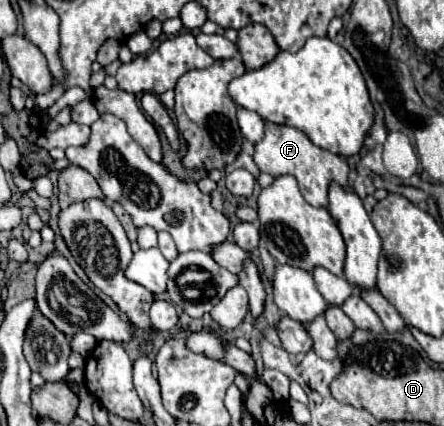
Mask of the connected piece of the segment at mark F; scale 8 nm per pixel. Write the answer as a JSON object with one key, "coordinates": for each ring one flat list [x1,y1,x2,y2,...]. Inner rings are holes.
{"coordinates":[[266,123,266,133,264,133,264,139,256,145,254,161,260,167,260,171,270,173,272,177,282,177,282,175,296,177,304,199,314,207,326,207,328,205,330,183,338,183,344,189,350,187,350,183,348,183,350,167,348,167,346,159,316,147,300,129,290,127,290,125]]}

